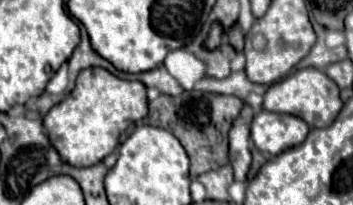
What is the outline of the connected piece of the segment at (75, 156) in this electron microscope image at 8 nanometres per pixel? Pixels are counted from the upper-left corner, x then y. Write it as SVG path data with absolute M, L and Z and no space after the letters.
M102 67L80 71L74 91L44 117L46 133L58 149L62 161L76 167L90 167L100 163L118 147L120 135L126 127L148 115L146 85L140 81L126 81Z

